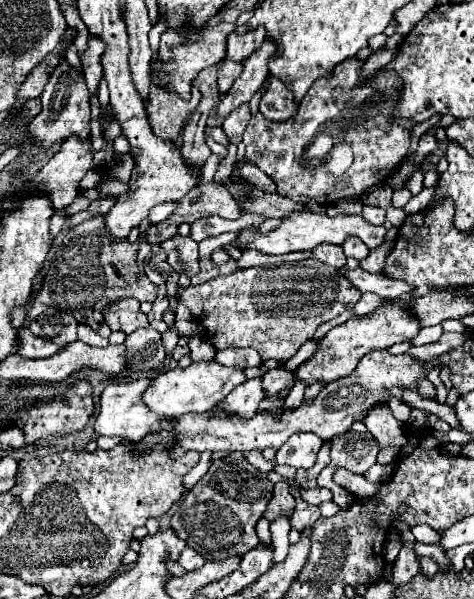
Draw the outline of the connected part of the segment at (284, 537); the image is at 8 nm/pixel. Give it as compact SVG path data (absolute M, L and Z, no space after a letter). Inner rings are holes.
M282 513L280 517L276 517L270 523L270 531L272 531L272 545L276 547L276 563L284 561L286 553L288 553L288 533L290 533L290 517L286 513Z

